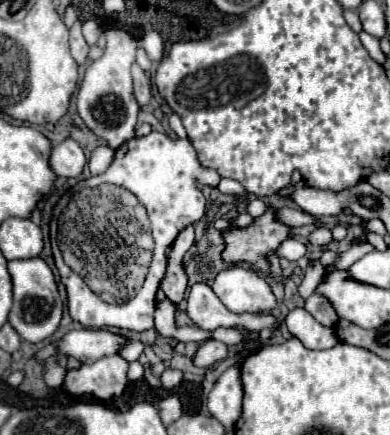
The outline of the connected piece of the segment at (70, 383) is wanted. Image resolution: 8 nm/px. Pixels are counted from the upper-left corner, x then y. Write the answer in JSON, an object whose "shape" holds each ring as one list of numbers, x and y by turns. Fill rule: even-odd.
{"shape":[[122,355,102,357,94,363,82,363,78,369,68,369,62,389,74,397,90,395,100,401,120,397,128,387,130,363]]}

